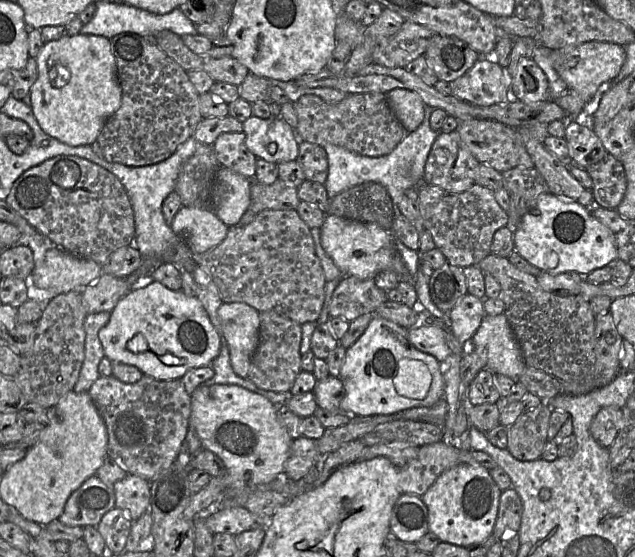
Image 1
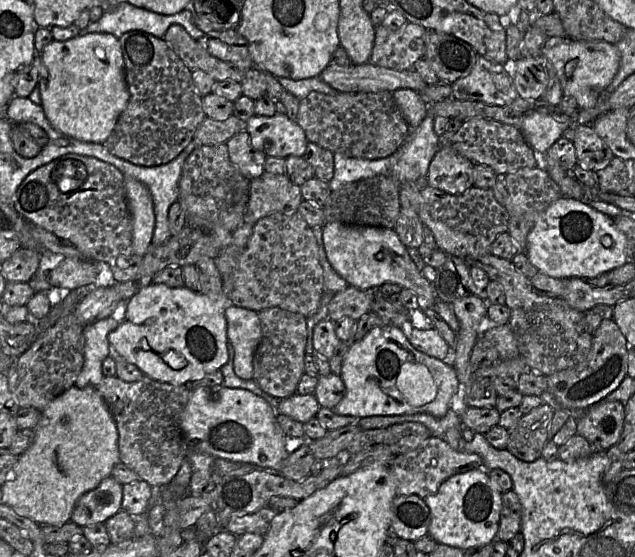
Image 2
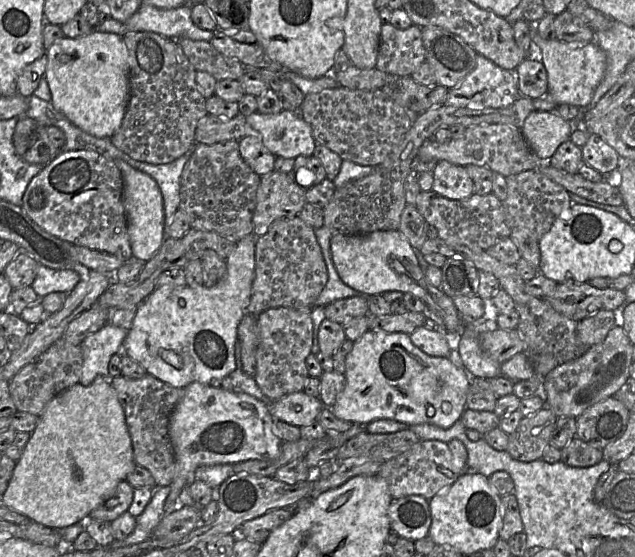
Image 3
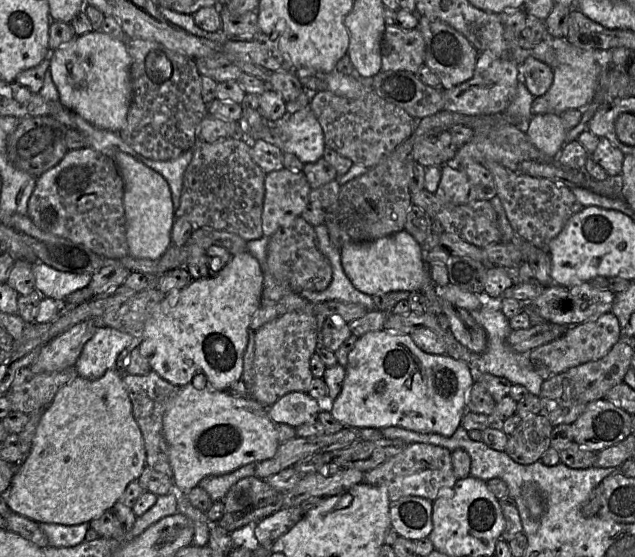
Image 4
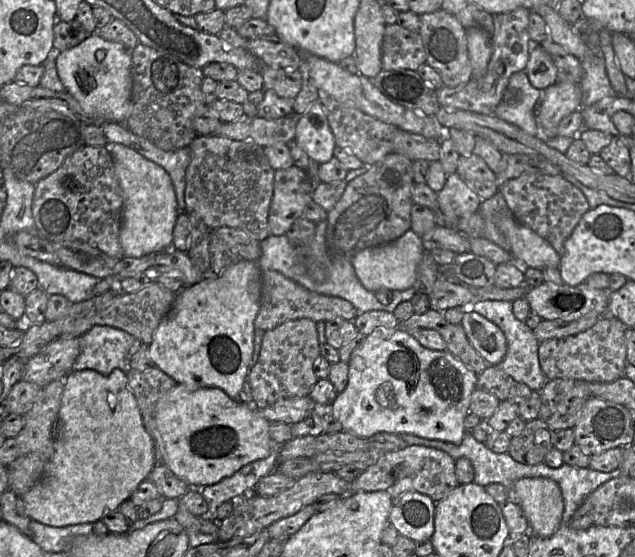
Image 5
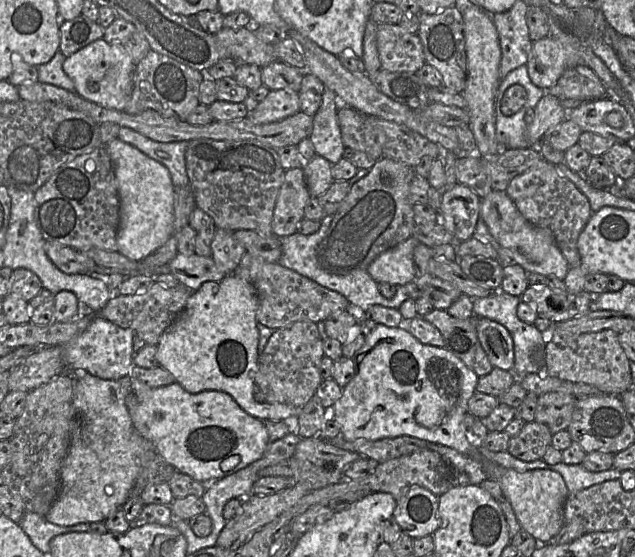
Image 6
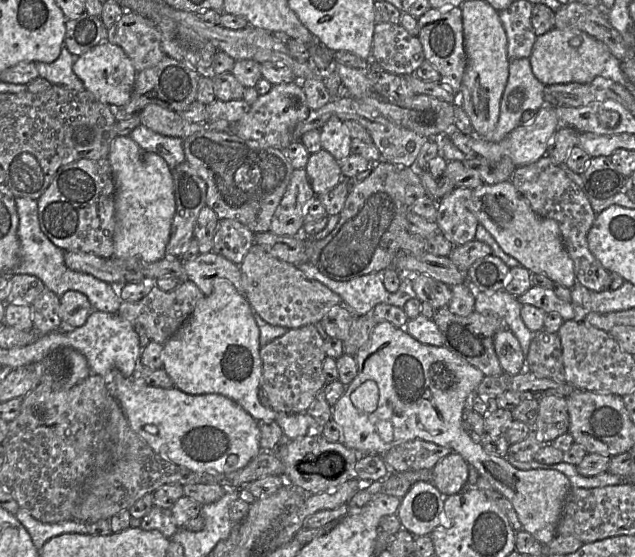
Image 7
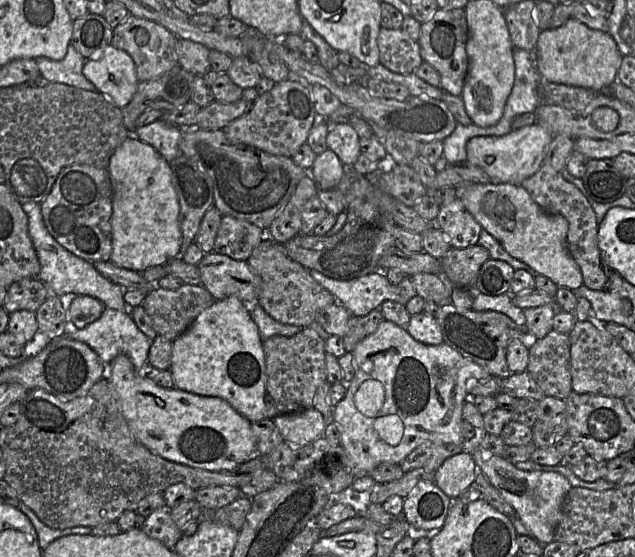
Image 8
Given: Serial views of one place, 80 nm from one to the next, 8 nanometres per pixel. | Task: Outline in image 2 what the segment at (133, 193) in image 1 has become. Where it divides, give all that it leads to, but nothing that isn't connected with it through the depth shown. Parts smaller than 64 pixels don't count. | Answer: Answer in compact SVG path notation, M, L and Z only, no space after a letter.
M193 140L175 159L159 166L140 166L122 159L122 162L136 168L141 168L141 170L128 171L106 160L106 163L115 166L123 175L131 176L139 180L149 189L153 199L155 213L155 227L151 246L159 246L171 236L168 223L168 211L170 206L178 201L178 184L183 164L197 147L198 144Z

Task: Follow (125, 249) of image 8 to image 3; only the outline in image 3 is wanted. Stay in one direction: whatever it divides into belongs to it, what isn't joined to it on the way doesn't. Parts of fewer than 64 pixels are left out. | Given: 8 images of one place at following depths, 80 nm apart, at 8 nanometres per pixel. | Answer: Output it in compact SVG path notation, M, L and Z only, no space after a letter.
M114 159L123 178L123 203L132 255L142 261L150 260L159 250L165 236L163 197L156 181L122 159Z

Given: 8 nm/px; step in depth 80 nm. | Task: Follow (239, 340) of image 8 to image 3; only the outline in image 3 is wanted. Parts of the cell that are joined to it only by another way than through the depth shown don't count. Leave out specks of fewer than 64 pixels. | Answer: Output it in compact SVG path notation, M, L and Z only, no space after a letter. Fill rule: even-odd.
M251 234L235 243L235 247L225 259L226 273L224 277L212 287L205 287L204 285L189 286L187 284L178 287L156 287L153 292L142 303L138 305L132 326L128 330L122 344L123 352L139 364L141 364L145 368L147 374L150 374L160 381L176 388L185 388L192 382L209 385L212 379L221 379L233 372L236 369L235 344L237 341L237 327L243 316L247 313L247 307L249 305L251 296L252 283L255 277L255 242L258 237L259 236L256 236L255 234ZM300 391L275 401L270 408L270 413L275 420L301 428L319 421L323 408L324 405L319 397L309 396Z

